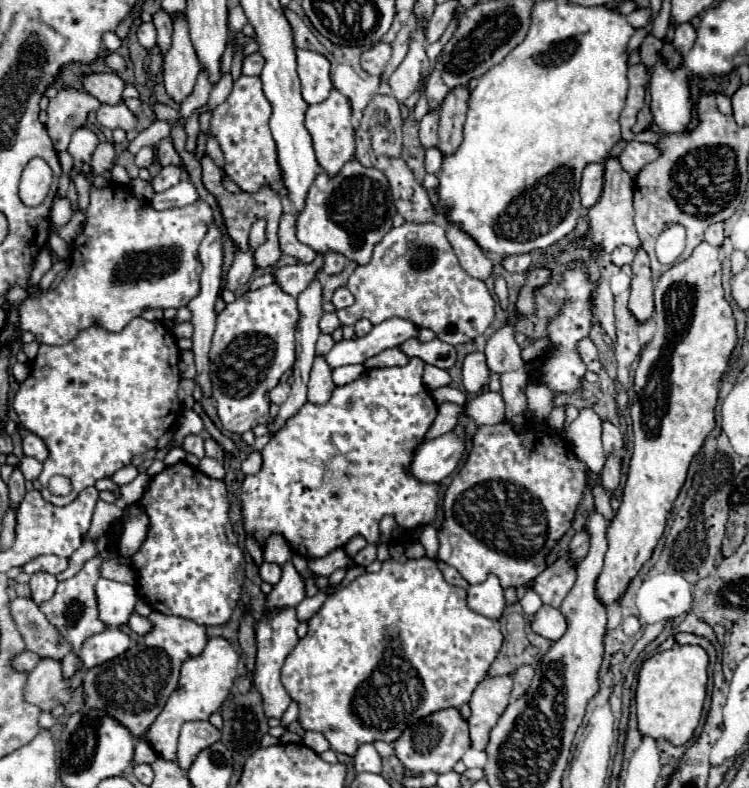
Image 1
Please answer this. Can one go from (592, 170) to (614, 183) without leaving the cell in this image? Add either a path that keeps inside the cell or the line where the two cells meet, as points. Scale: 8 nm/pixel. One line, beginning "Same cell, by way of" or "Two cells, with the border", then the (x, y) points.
Two cells, with the border (586, 211), (589, 208), (592, 208), (598, 202), (598, 199), (600, 199), (600, 195), (602, 195), (602, 189), (604, 188), (604, 163)

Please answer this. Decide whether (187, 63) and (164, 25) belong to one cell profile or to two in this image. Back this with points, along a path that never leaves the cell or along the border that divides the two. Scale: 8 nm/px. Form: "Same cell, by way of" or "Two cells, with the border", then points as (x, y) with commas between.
Two cells, with the border (164, 57), (167, 55), (167, 52), (169, 52), (169, 50), (171, 49), (174, 19)

